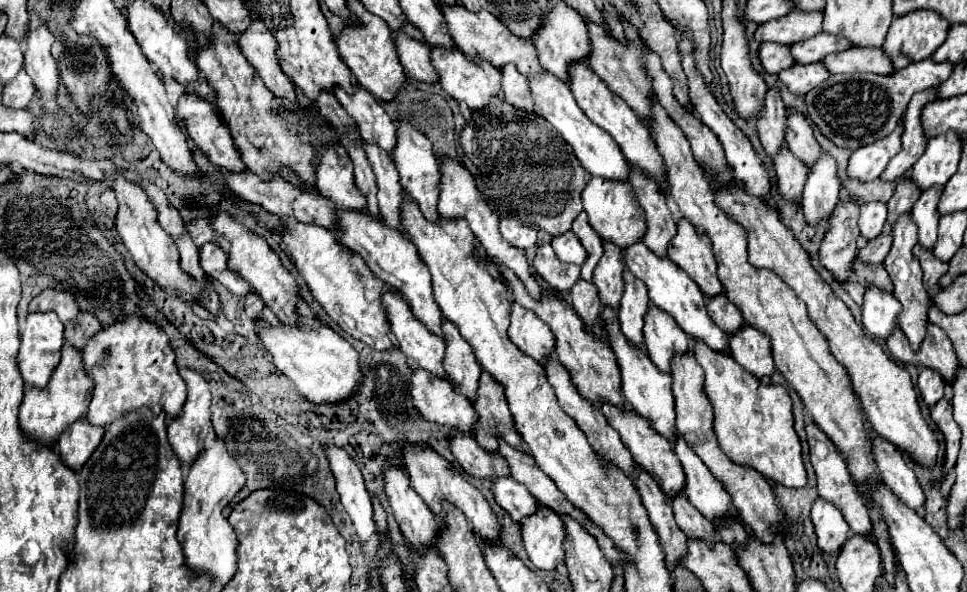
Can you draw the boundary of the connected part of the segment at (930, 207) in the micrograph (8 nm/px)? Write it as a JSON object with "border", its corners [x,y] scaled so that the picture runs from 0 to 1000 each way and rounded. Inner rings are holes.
{"border":[[[965,314],[952,324],[950,338],[942,351],[942,365],[950,385],[950,412],[957,419],[965,419],[969,405],[969,375],[971,375],[971,358],[969,358],[969,341],[973,334],[975,314]]]}

